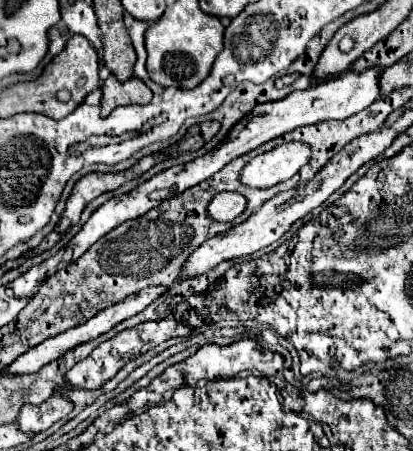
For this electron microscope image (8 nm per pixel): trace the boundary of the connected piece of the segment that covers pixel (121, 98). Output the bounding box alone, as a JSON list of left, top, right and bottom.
[102,75,152,117]

